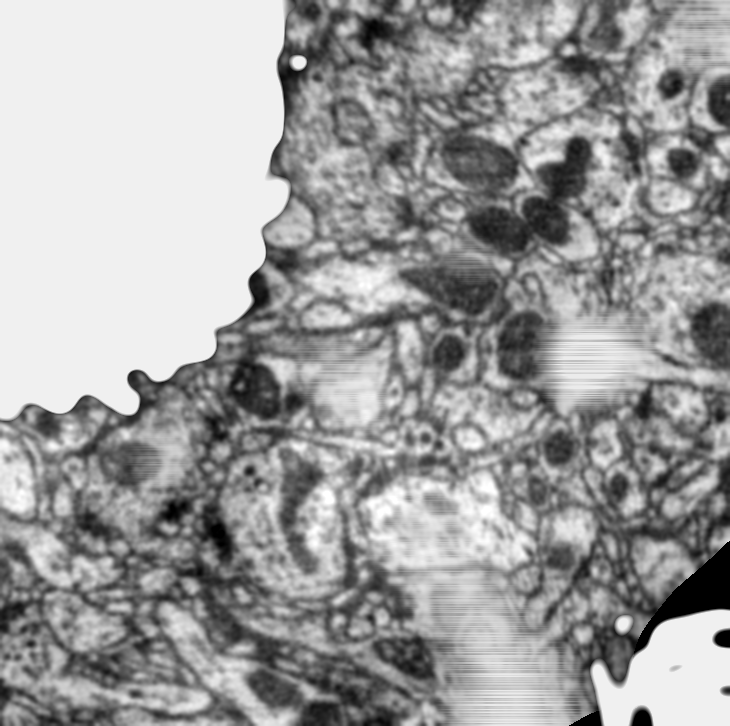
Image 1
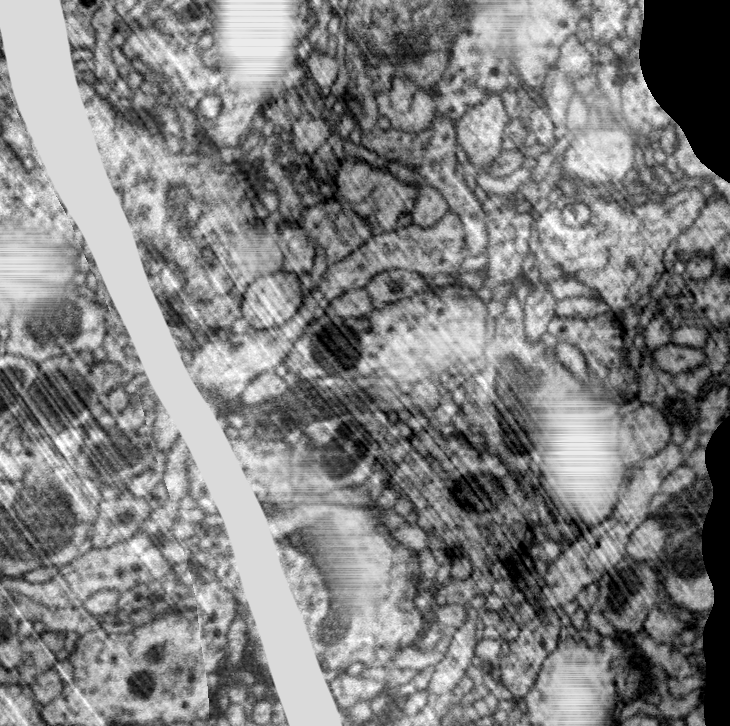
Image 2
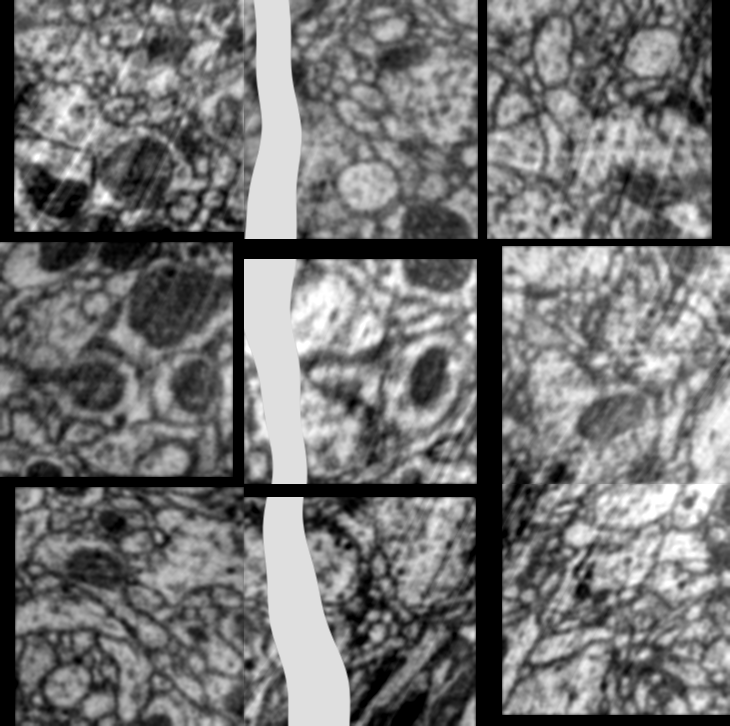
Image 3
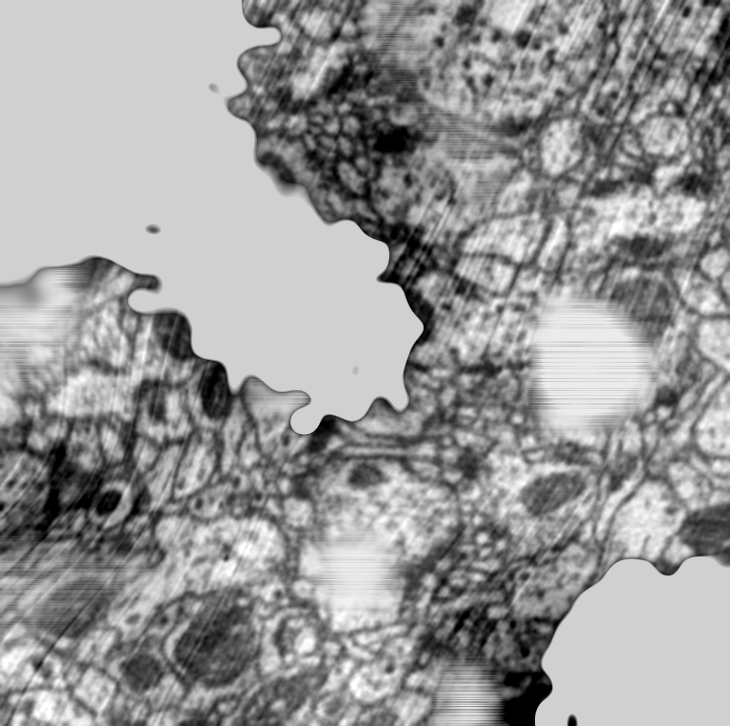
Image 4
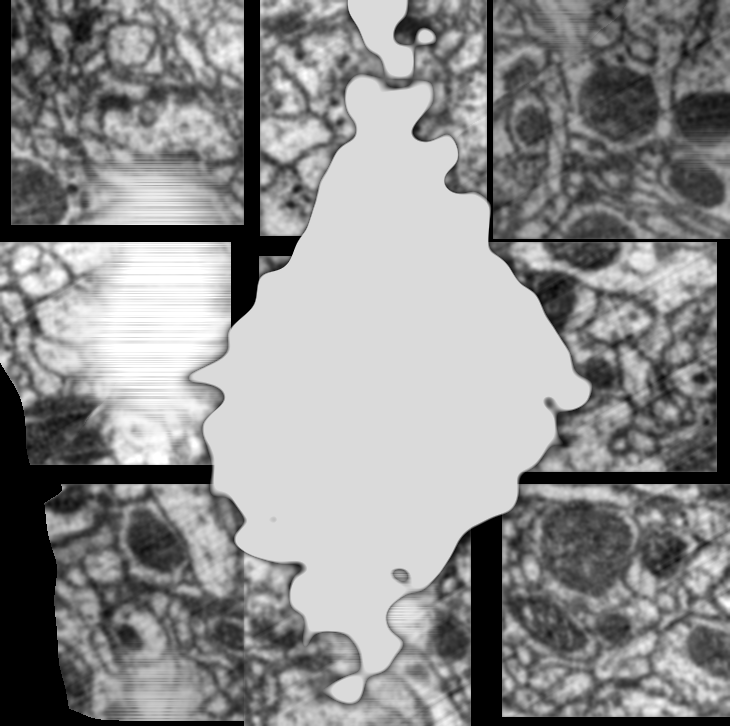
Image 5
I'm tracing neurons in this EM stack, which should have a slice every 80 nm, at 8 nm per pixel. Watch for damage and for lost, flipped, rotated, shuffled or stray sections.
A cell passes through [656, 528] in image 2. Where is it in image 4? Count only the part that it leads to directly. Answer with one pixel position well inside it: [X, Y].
[679, 553]

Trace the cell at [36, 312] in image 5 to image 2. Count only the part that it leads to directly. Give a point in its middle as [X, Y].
[643, 433]

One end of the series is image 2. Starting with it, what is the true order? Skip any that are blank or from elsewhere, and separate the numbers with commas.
2, 1, 3, 4, 5

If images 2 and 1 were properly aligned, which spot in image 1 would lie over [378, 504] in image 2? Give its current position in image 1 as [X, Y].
[240, 454]

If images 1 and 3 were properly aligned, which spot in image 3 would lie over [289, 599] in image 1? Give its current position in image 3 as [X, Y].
[446, 598]

